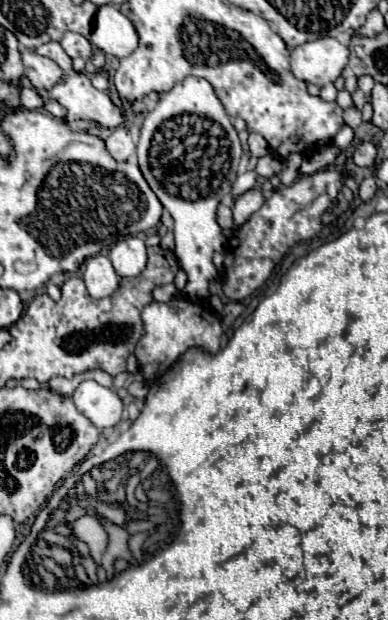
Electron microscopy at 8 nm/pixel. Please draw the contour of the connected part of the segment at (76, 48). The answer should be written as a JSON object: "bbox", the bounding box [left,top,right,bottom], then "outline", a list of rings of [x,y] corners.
{"bbox":[60,32,92,60],"outline":[[[74,32],[64,34],[64,38],[60,40],[60,46],[66,50],[66,54],[70,58],[78,58],[80,56],[80,58],[88,60],[90,54],[92,54],[92,46],[82,34],[74,34]]]}

